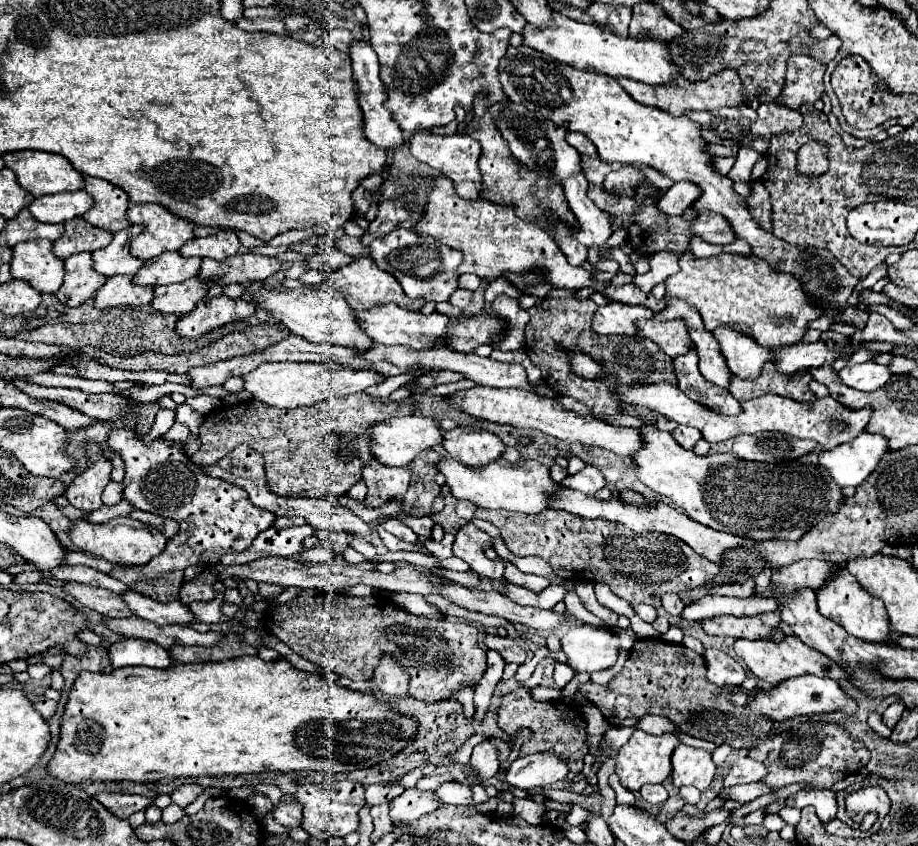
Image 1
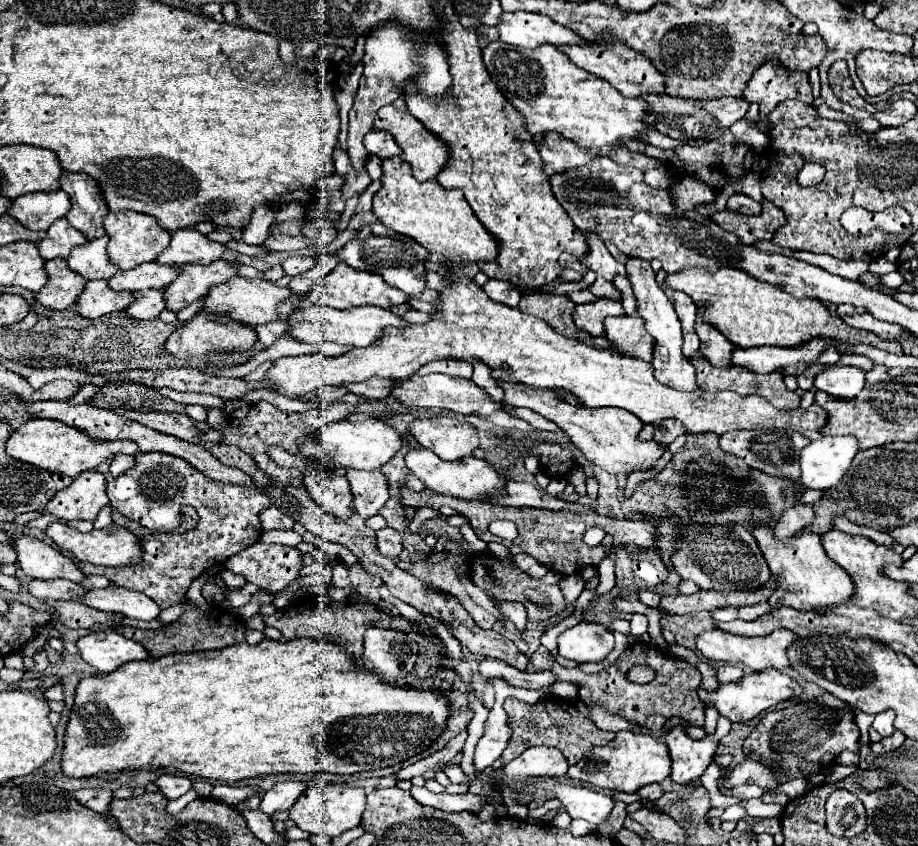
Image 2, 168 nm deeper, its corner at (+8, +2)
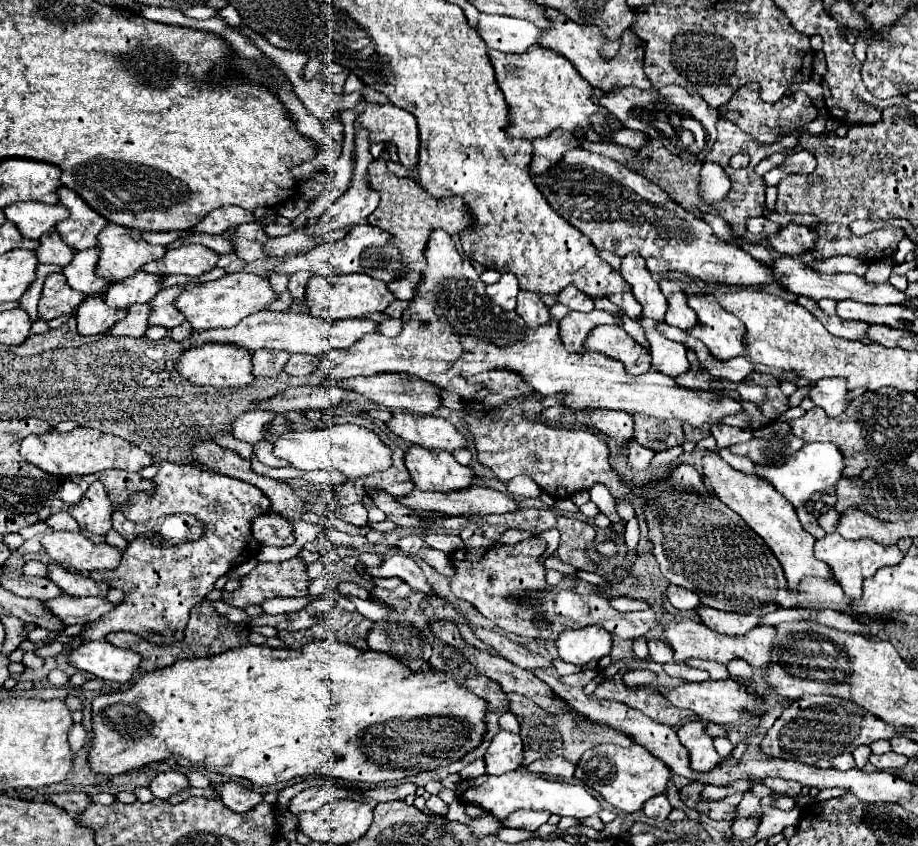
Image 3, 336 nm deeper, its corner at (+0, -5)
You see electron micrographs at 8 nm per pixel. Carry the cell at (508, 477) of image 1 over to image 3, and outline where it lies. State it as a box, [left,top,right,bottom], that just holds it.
[405,446,473,490]

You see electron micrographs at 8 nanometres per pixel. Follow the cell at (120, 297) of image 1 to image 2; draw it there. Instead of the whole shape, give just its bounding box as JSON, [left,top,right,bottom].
[77,279,133,319]

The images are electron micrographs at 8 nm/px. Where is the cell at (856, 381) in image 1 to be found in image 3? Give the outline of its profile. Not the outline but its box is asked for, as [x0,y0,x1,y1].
[809,378,851,418]

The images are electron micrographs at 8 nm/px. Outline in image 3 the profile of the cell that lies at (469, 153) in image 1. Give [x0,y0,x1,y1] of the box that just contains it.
[353,102,419,170]

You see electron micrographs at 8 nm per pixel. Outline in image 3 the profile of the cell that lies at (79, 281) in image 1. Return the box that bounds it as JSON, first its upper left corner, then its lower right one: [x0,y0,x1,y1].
[39,274,85,322]

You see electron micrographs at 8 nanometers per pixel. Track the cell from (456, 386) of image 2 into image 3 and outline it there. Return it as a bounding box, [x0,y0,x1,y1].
[341,372,441,414]

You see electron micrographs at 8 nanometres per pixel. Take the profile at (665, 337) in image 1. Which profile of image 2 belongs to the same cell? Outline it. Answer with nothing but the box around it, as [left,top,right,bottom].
[605,317,655,361]

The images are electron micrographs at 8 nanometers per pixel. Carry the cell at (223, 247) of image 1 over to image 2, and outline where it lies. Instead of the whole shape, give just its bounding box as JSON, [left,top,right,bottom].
[157,229,227,265]

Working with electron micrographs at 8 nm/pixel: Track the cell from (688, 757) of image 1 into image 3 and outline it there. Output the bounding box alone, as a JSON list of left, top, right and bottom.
[677,722,721,772]

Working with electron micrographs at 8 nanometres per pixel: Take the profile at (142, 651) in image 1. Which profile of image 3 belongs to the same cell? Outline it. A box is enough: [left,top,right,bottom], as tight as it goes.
[67,640,137,682]

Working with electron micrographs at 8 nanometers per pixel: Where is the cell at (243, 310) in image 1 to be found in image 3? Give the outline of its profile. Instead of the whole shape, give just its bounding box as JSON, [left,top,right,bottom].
[175,342,253,388]

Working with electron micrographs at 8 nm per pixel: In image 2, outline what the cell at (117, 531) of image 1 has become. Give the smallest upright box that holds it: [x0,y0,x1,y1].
[45,521,141,567]

